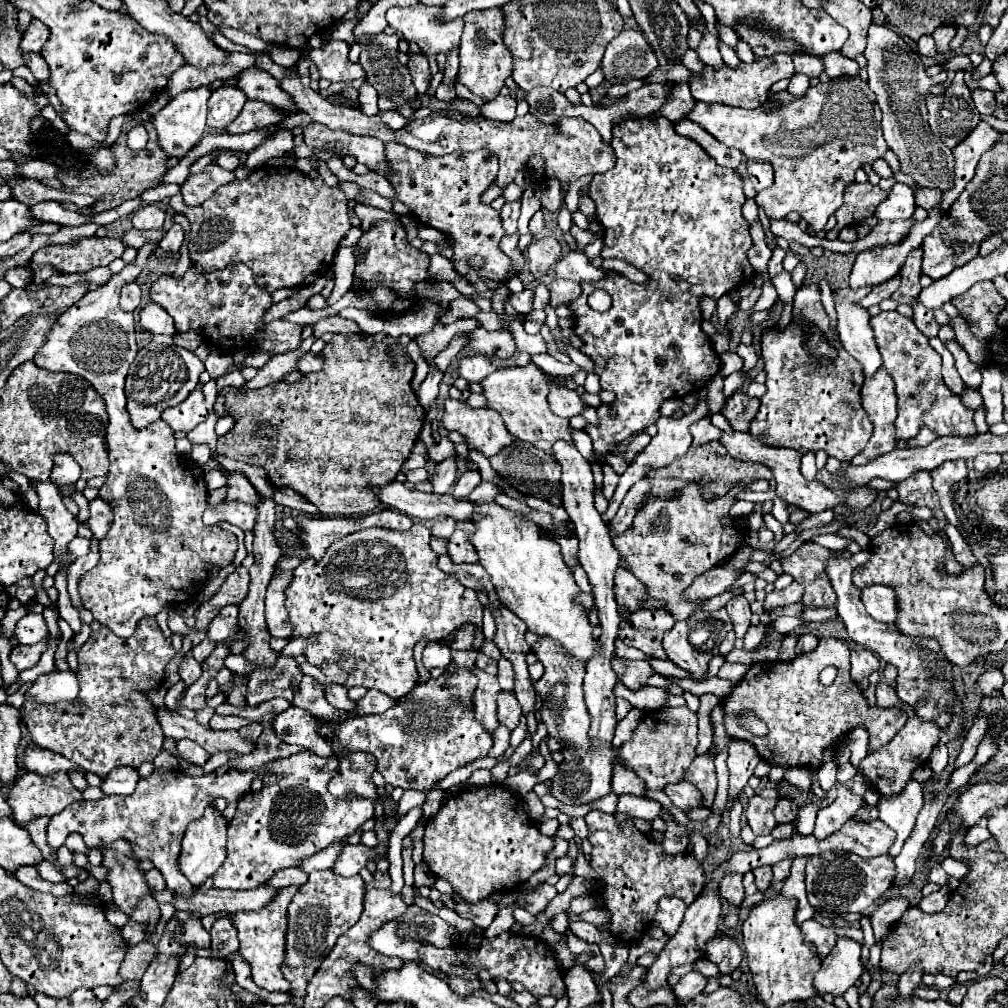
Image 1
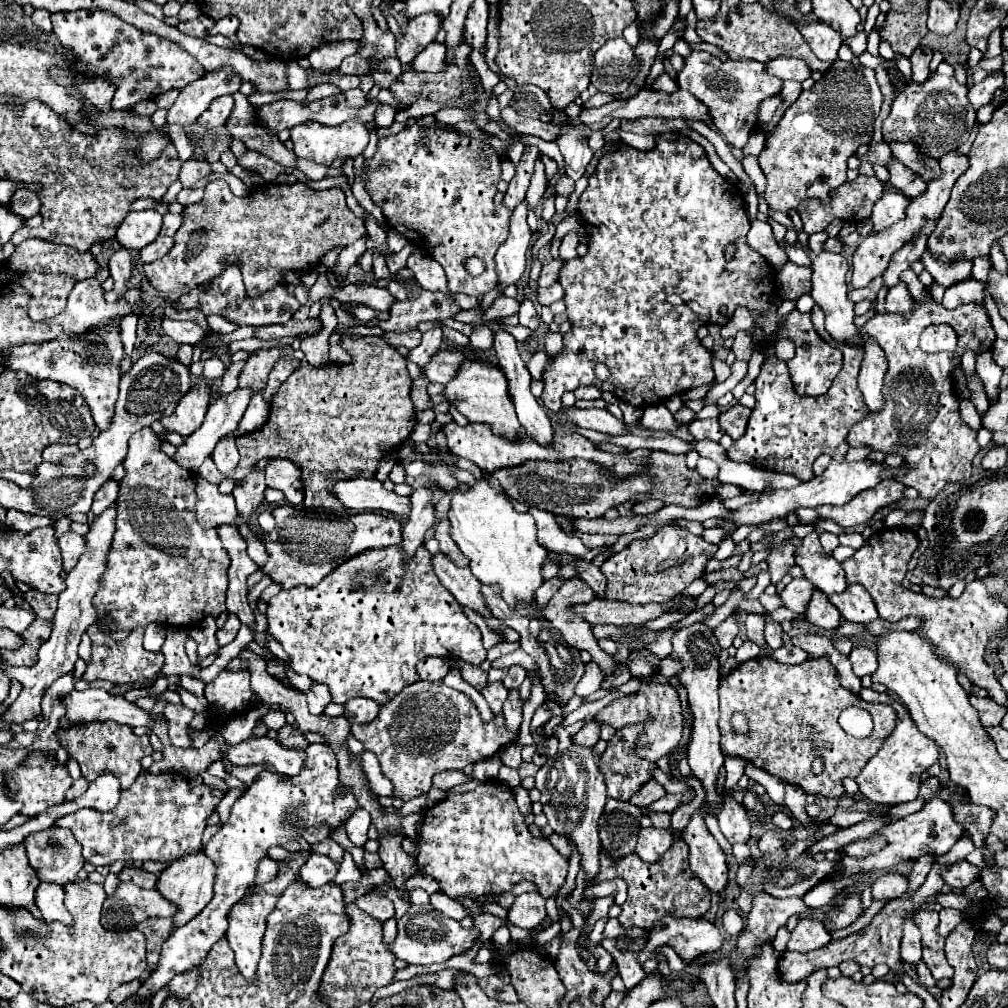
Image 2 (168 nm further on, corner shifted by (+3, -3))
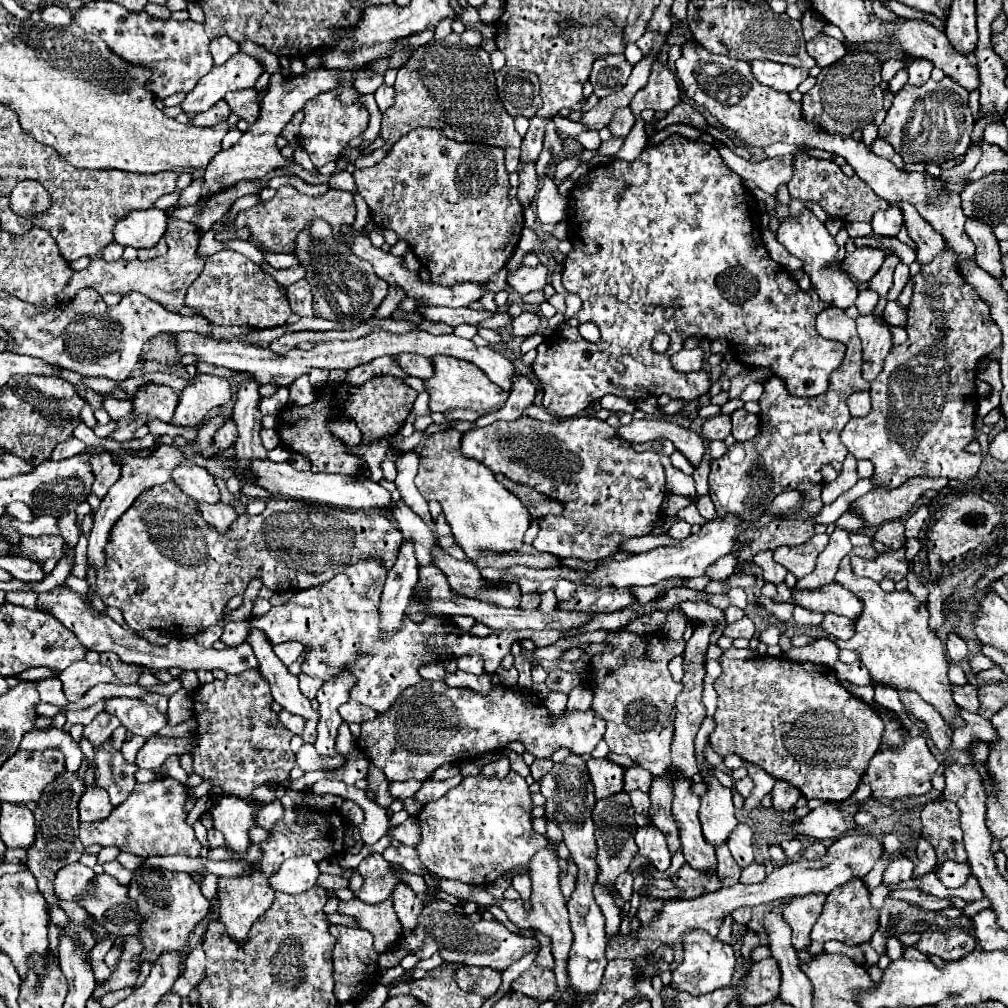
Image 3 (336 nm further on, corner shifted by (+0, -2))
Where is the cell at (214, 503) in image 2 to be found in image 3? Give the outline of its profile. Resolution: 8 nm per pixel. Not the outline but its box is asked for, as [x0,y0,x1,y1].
[172,462,220,502]

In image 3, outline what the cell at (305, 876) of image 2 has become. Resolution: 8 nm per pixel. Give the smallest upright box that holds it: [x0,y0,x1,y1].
[270,856,320,894]

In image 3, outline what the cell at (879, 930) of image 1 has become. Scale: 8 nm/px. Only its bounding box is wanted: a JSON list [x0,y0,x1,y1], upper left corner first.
[882,854,914,886]

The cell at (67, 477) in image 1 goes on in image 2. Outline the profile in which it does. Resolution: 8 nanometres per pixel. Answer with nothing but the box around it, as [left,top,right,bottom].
[43,445,77,461]

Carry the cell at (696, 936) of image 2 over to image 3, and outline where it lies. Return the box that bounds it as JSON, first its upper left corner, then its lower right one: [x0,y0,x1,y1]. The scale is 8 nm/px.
[672,930,736,996]

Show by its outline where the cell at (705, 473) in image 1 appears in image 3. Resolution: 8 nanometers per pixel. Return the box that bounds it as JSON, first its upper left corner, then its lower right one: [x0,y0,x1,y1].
[496,474,562,518]

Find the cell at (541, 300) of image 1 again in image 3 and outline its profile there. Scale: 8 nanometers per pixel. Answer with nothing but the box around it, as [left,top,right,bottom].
[512,312,540,336]

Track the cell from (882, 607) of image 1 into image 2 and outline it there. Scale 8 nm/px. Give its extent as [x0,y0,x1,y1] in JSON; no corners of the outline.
[827,585,877,623]

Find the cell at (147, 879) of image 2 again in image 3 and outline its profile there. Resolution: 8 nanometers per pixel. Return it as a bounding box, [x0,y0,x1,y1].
[104,860,134,884]

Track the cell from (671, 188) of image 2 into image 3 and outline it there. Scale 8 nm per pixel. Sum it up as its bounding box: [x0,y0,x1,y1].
[532,134,844,416]

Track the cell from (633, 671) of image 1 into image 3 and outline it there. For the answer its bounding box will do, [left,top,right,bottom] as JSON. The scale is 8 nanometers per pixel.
[554,580,578,602]

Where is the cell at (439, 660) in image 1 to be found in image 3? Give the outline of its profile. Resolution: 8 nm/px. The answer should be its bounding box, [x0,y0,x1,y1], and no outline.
[420,662,446,680]

